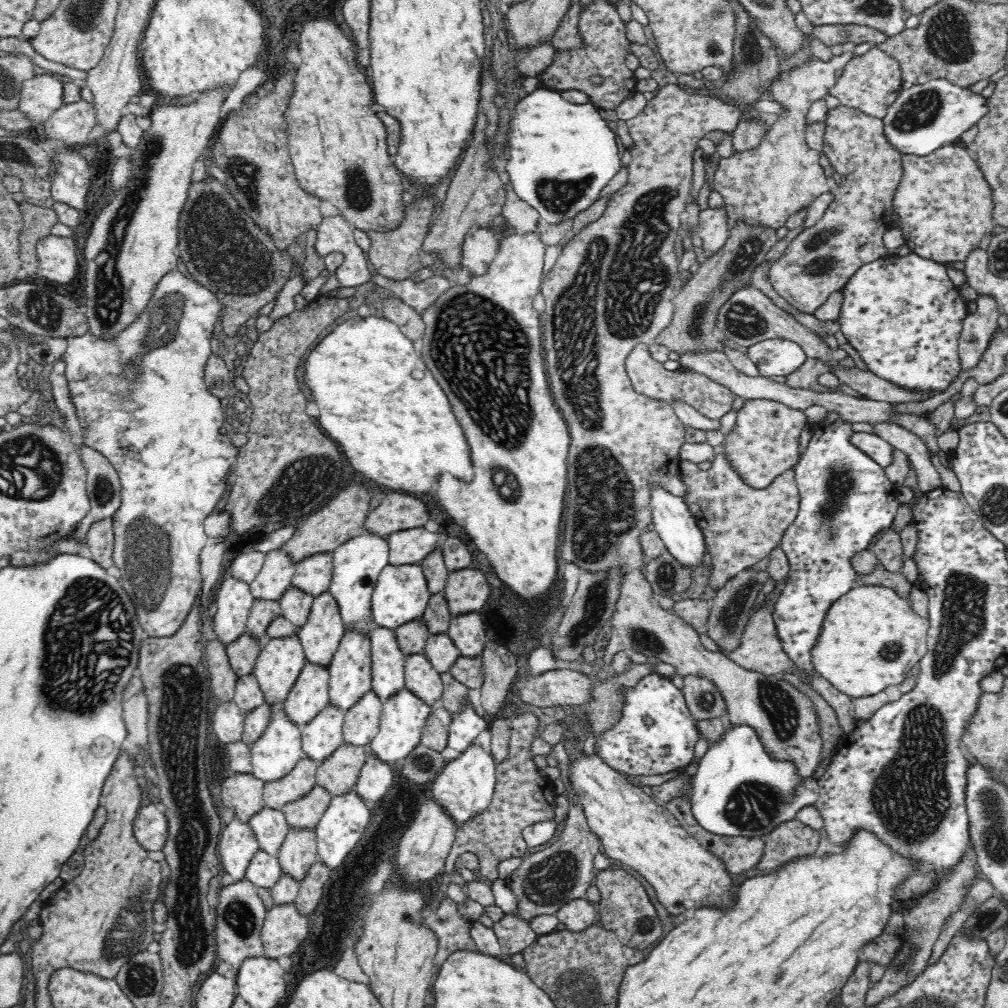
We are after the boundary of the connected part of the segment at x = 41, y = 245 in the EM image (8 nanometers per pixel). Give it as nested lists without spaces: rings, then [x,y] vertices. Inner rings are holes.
[[[50,234],[36,244],[36,252],[39,260],[37,276],[60,284],[68,284],[76,278],[80,260],[78,248],[71,237]]]

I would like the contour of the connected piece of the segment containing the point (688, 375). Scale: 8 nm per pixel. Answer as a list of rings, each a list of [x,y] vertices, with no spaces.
[[[649,344],[634,346],[626,358],[626,370],[634,390],[647,399],[659,400],[659,402],[664,402],[669,406],[672,406],[674,402],[682,402],[682,404],[688,404],[688,406],[698,410],[700,414],[714,420],[719,420],[724,414],[732,412],[734,400],[736,400],[736,393],[732,392],[732,389],[718,383],[704,373],[684,366],[674,371],[667,370],[663,363],[652,358]]]

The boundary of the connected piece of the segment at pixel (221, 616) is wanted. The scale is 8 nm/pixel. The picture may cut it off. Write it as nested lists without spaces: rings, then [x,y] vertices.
[[[230,576],[224,579],[216,596],[216,616],[212,618],[220,644],[230,646],[247,632],[247,619],[254,602],[250,586]]]

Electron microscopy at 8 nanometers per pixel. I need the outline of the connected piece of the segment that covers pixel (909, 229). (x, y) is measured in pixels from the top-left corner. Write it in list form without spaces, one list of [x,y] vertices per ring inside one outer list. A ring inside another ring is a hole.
[[[951,144],[928,156],[904,153],[902,161],[904,174],[896,190],[893,208],[900,215],[898,228],[904,233],[905,244],[911,252],[946,266],[951,262],[965,262],[974,250],[985,247],[997,225],[994,222],[995,198],[982,169],[966,149]]]

